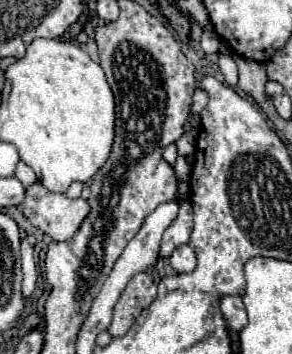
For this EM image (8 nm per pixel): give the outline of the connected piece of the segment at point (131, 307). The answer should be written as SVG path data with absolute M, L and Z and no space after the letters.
M138 273L134 275L122 297L118 299L116 307L114 307L114 317L112 317L112 323L108 327L108 333L112 337L122 337L130 327L132 323L136 321L136 317L156 299L156 285L150 277L150 273Z

